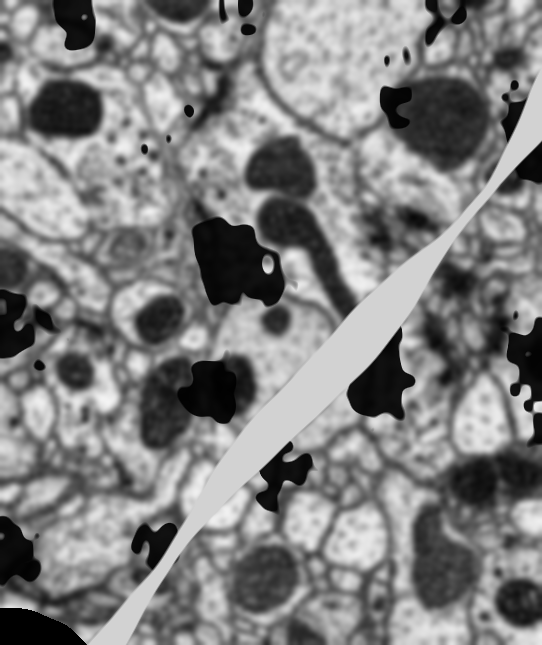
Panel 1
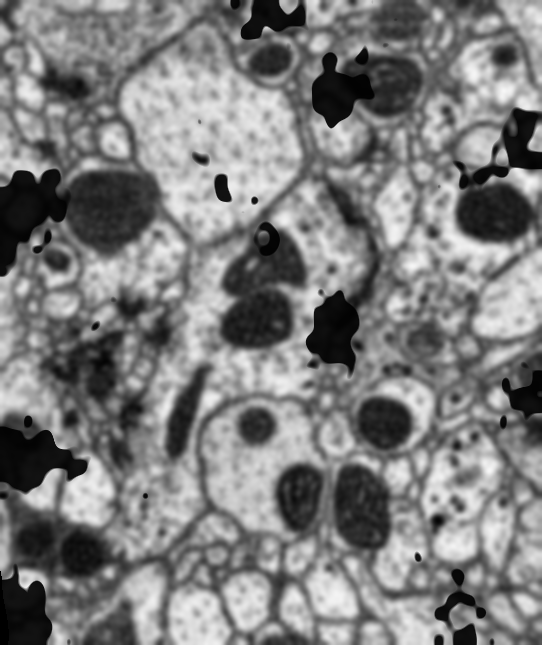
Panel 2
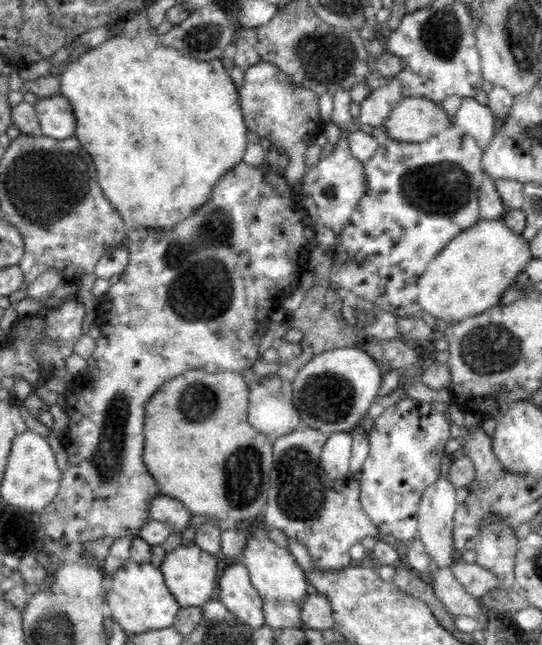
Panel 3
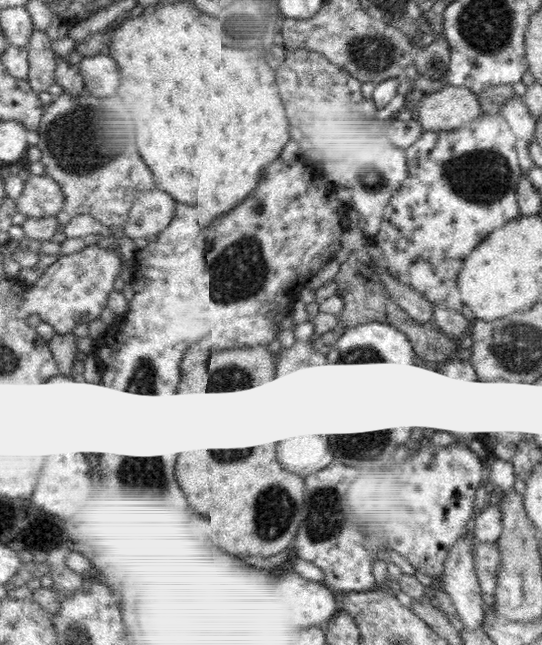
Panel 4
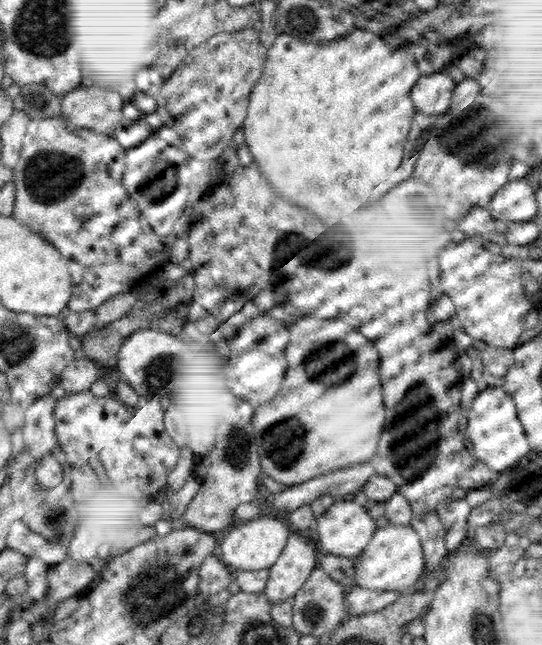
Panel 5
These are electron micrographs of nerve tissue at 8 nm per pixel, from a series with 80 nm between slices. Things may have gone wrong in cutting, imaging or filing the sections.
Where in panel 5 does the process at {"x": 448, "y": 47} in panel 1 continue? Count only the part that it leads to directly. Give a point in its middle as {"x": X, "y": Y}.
{"x": 432, "y": 95}

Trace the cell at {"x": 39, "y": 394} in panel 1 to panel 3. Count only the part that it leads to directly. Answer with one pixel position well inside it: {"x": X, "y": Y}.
{"x": 434, "y": 518}

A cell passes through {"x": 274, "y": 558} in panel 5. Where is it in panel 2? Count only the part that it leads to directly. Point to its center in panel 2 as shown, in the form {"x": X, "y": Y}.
{"x": 332, "y": 598}

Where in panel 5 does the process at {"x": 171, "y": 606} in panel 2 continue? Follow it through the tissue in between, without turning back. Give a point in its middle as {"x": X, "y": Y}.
{"x": 394, "y": 561}

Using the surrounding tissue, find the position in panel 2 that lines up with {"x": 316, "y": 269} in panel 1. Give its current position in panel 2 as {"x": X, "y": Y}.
{"x": 215, "y": 370}

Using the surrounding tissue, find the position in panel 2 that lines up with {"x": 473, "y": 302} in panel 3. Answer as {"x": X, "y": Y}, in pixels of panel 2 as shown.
{"x": 536, "y": 328}

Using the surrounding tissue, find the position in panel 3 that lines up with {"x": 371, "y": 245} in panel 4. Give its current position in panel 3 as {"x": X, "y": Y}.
{"x": 340, "y": 269}

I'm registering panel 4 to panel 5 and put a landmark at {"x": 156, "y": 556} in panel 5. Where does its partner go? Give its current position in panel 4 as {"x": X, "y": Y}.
{"x": 406, "y": 624}

